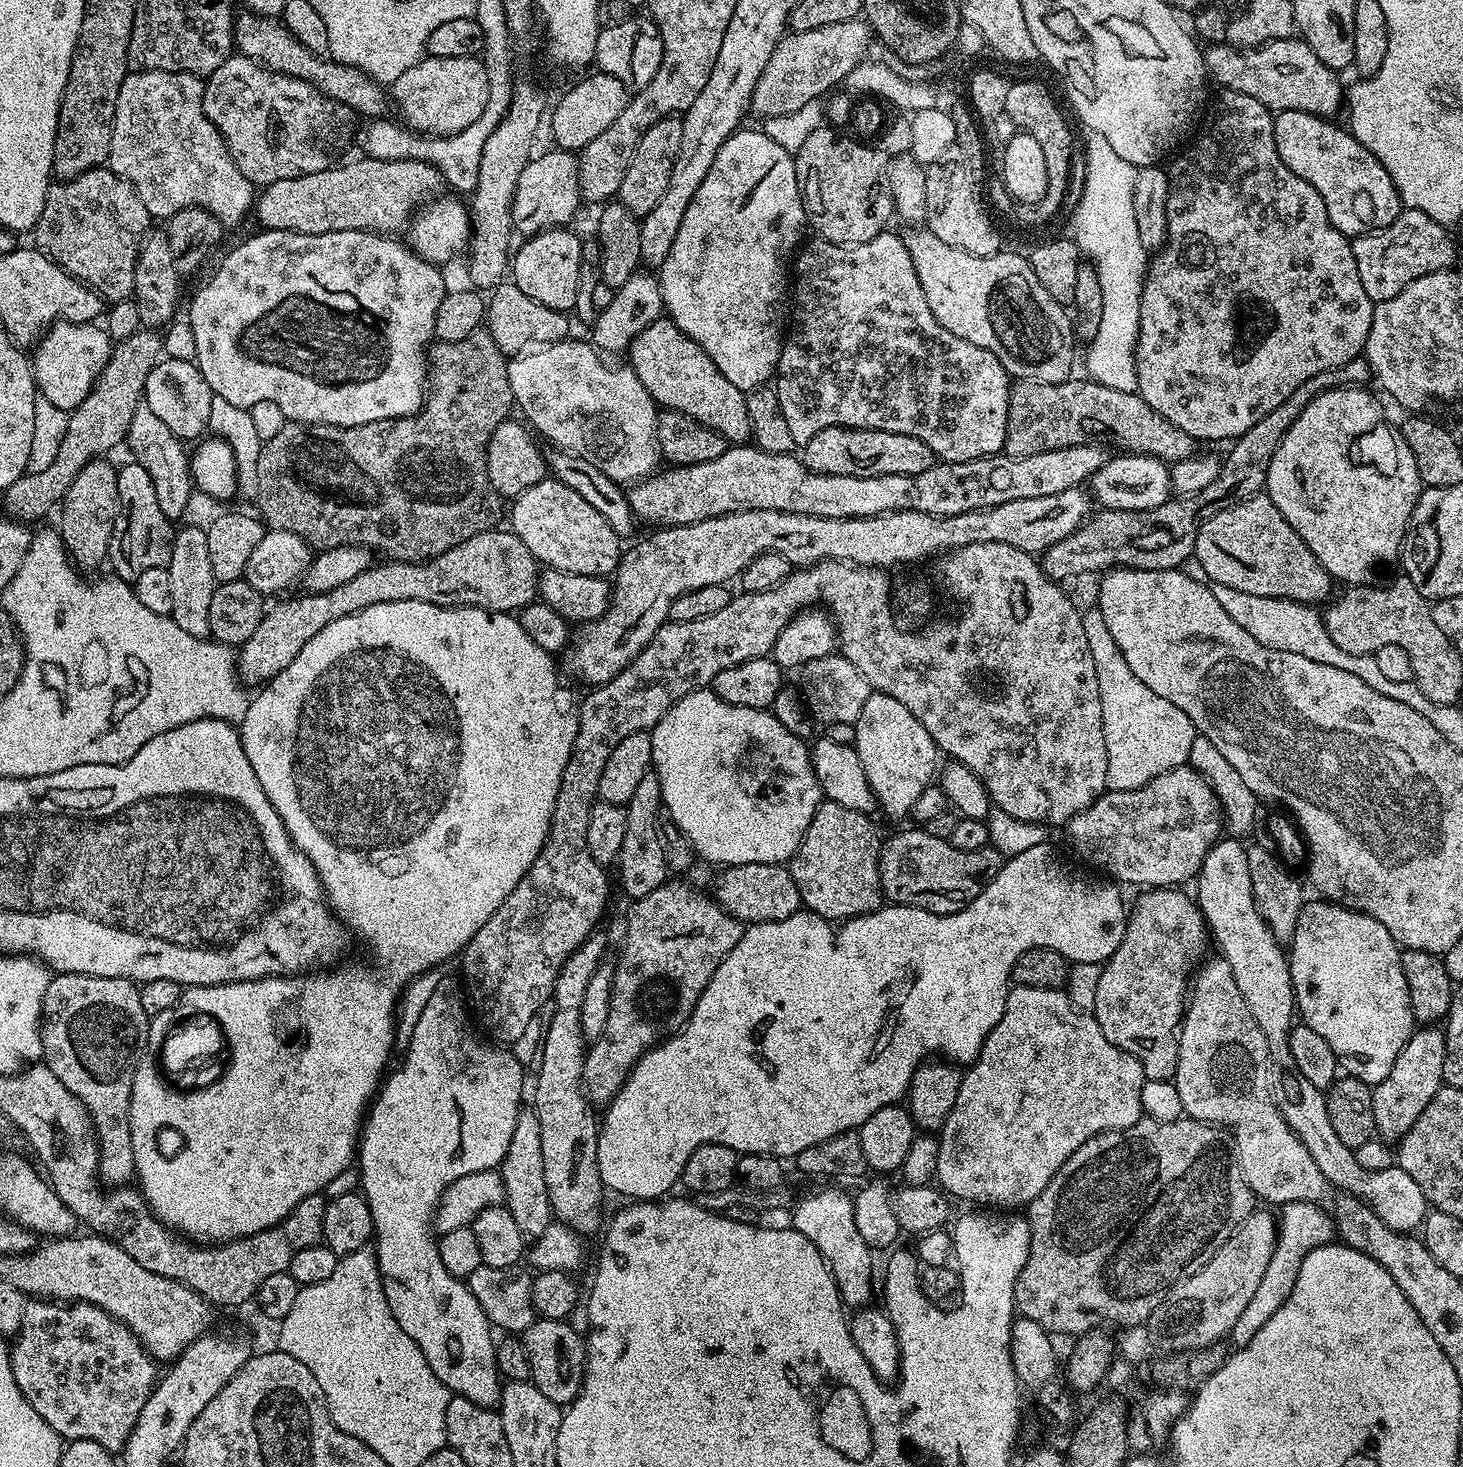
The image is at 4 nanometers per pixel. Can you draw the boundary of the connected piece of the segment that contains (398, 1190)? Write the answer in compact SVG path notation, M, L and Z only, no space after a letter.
M447 978L438 983L437 990L431 995L426 1005L426 1010L418 1019L418 1026L414 1029L408 1048L403 1049L404 1061L396 1069L393 1067L385 1075L364 1117L358 1145L359 1187L362 1189L365 1202L370 1206L374 1251L378 1262L378 1270L380 1271L380 1281L382 1282L382 1290L386 1294L386 1302L394 1314L394 1322L398 1322L398 1326L402 1326L402 1330L406 1330L406 1334L410 1334L410 1338L414 1338L418 1350L422 1350L422 1358L426 1358L426 1362L430 1362L430 1370L434 1370L434 1374L438 1374L438 1378L446 1385L449 1392L470 1398L470 1402L474 1402L483 1408L492 1408L499 1405L502 1387L502 1377L496 1371L494 1329L488 1323L486 1314L482 1314L482 1306L478 1306L474 1294L470 1294L467 1283L454 1278L454 1274L450 1274L446 1270L446 1266L442 1266L442 1258L438 1258L437 1237L434 1235L434 1217L440 1207L440 1200L444 1191L448 1188L448 1184L458 1181L458 1178L463 1178L466 1174L473 1174L475 1171L499 1169L502 1158L506 1154L506 1146L510 1146L510 1137L514 1134L514 1122L517 1121L517 1116L522 1111L520 1095L524 1092L524 1072L526 1072L526 1068L525 1065L520 1064L518 1058L507 1047L497 1046L487 1039L484 1039L485 1041L480 1040L481 1033L474 1027L473 1021L470 1019L469 1009L466 1007L466 996L462 991L461 981L456 980Z

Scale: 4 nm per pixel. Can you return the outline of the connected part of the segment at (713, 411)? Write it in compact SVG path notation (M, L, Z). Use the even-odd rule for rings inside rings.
M661 318L646 326L646 330L634 338L631 356L631 368L661 409L685 412L689 418L722 434L736 446L743 445L751 437L745 393L726 379L726 374L714 366L710 354L706 354L694 338L682 334L674 321Z

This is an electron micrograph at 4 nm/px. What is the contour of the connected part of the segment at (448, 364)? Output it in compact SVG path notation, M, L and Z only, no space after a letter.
M477 330L474 334L470 334L470 338L462 338L462 342L436 342L429 347L428 350L428 378L426 381L426 403L423 408L414 416L403 416L397 420L383 420L382 422L366 422L362 426L330 426L329 424L297 424L295 422L285 422L282 430L278 430L278 434L274 434L274 438L263 441L260 453L258 454L258 486L256 487L256 495L254 503L257 504L259 515L262 517L265 525L272 530L286 530L290 534L298 534L298 538L305 540L313 549L323 550L326 548L334 548L336 546L362 546L363 548L371 548L373 553L382 555L381 557L391 560L401 560L402 562L410 562L411 564L423 564L425 560L433 560L442 554L446 554L446 550L450 550L454 546L458 546L462 542L466 542L466 538L474 538L474 534L482 534L483 532L493 531L497 527L496 524L500 520L500 515L505 515L506 500L505 497L498 494L498 490L494 490L494 486L488 477L488 443L494 434L494 430L503 420L509 419L510 413L513 411L514 401L512 399L512 391L510 390L510 378L508 377L508 360L503 352L498 350L498 346L494 342L494 338L487 330Z

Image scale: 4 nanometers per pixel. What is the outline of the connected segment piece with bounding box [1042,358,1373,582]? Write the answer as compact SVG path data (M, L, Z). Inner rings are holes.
M1357 358L1337 368L1314 374L1278 410L1270 410L1262 422L1254 422L1246 434L1236 437L1228 456L1224 456L1218 476L1201 492L1185 495L1183 498L1169 498L1164 504L1146 510L1098 510L1074 534L1054 542L1043 553L1042 567L1051 580L1065 582L1071 576L1084 576L1087 572L1103 573L1118 568L1137 568L1138 570L1170 570L1187 565L1196 550L1198 530L1215 513L1229 508L1233 504L1259 495L1267 485L1270 462L1274 450L1282 442L1286 430L1302 414L1304 407L1318 394L1330 388L1345 386L1364 386L1373 379L1372 367L1367 359Z

